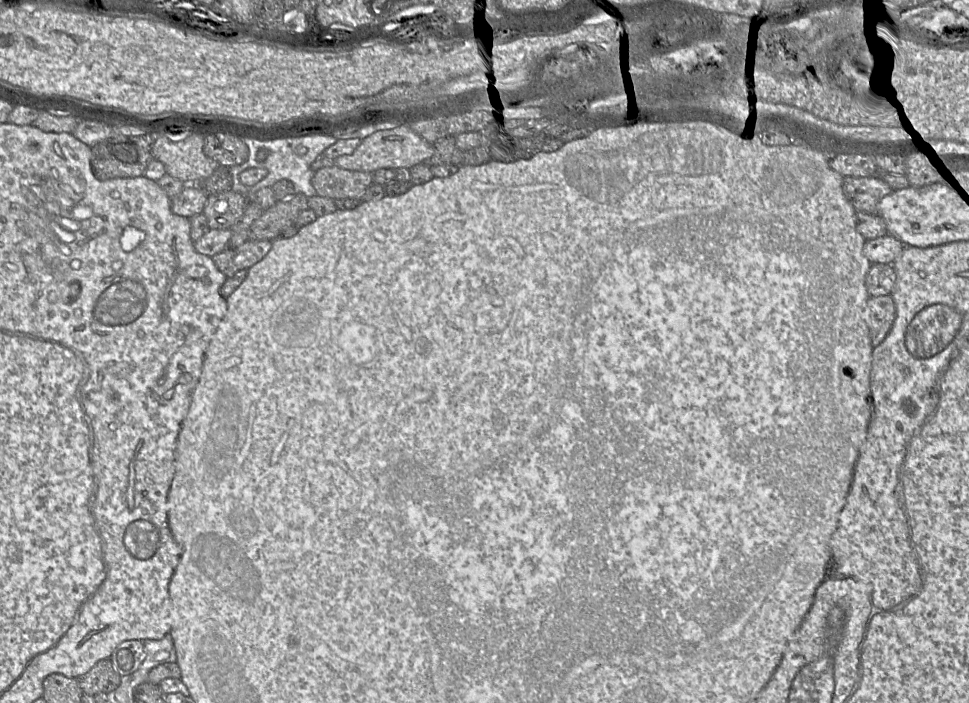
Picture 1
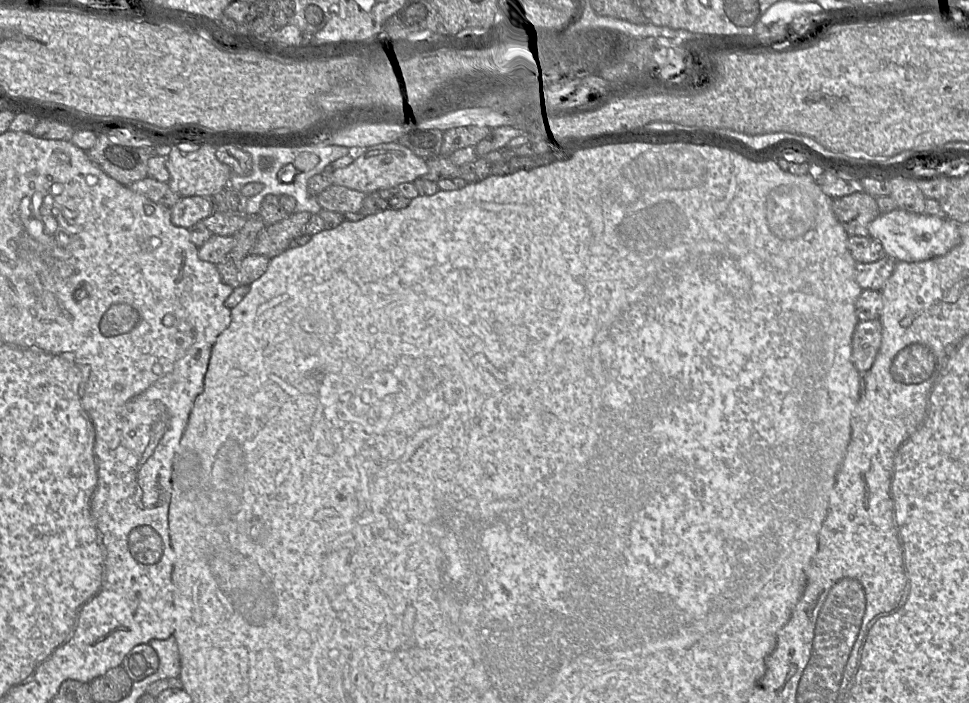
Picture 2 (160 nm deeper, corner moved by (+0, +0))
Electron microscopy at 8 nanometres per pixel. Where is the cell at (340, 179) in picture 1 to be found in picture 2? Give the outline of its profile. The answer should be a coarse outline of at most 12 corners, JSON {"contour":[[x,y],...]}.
{"contour":[[332,184],[317,195],[322,208],[360,212],[361,191]]}

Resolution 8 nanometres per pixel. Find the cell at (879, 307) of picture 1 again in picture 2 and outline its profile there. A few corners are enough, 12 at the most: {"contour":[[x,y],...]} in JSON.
{"contour":[[879,318],[859,320],[852,360],[861,374],[871,368],[881,341]]}

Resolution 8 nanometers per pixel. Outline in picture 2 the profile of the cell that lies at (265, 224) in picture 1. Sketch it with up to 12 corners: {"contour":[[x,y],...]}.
{"contour":[[312,214],[267,225],[251,253],[272,259],[304,234]]}

